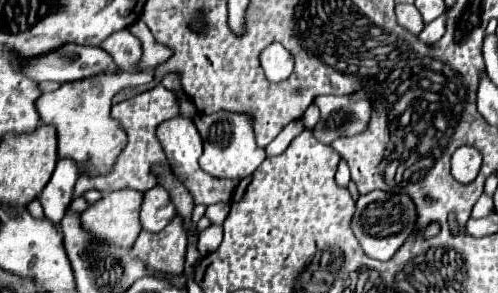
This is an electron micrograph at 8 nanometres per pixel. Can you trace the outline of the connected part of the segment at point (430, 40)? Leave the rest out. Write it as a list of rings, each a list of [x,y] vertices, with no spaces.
[[[439,16],[437,20],[429,22],[429,26],[425,26],[425,30],[419,38],[425,44],[435,44],[443,36],[443,32],[445,32],[445,16]]]

